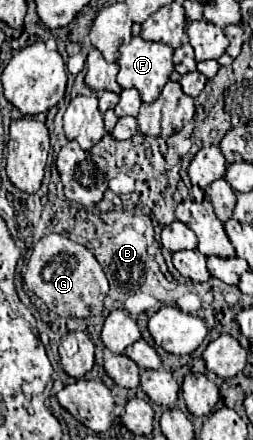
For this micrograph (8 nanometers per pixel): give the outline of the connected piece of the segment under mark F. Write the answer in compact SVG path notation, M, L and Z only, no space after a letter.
M132 37L128 45L122 45L120 49L120 59L118 59L120 71L118 71L118 85L122 89L138 89L142 103L150 103L158 99L158 93L170 79L174 65L172 65L172 49L164 43L154 43L154 41L144 41L142 37Z

